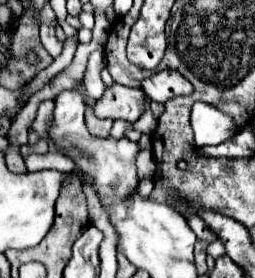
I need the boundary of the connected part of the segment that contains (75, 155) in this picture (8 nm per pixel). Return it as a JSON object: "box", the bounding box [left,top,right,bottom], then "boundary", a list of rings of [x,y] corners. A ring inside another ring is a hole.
{"box":[50,51,140,201],"boundary":[[[94,51],[86,65],[86,73],[82,79],[82,91],[68,89],[56,97],[54,125],[50,127],[50,137],[54,139],[54,143],[60,147],[60,151],[64,155],[72,157],[82,169],[86,169],[86,173],[90,173],[94,177],[96,189],[100,191],[104,201],[110,201],[110,197],[114,197],[114,195],[124,197],[126,193],[130,193],[130,189],[134,189],[138,185],[134,159],[140,149],[138,149],[138,143],[132,143],[130,139],[98,139],[98,137],[92,137],[86,129],[86,123],[84,123],[86,107],[96,103],[106,91],[106,85],[100,77],[100,71],[104,67],[106,67],[104,51]]]}

